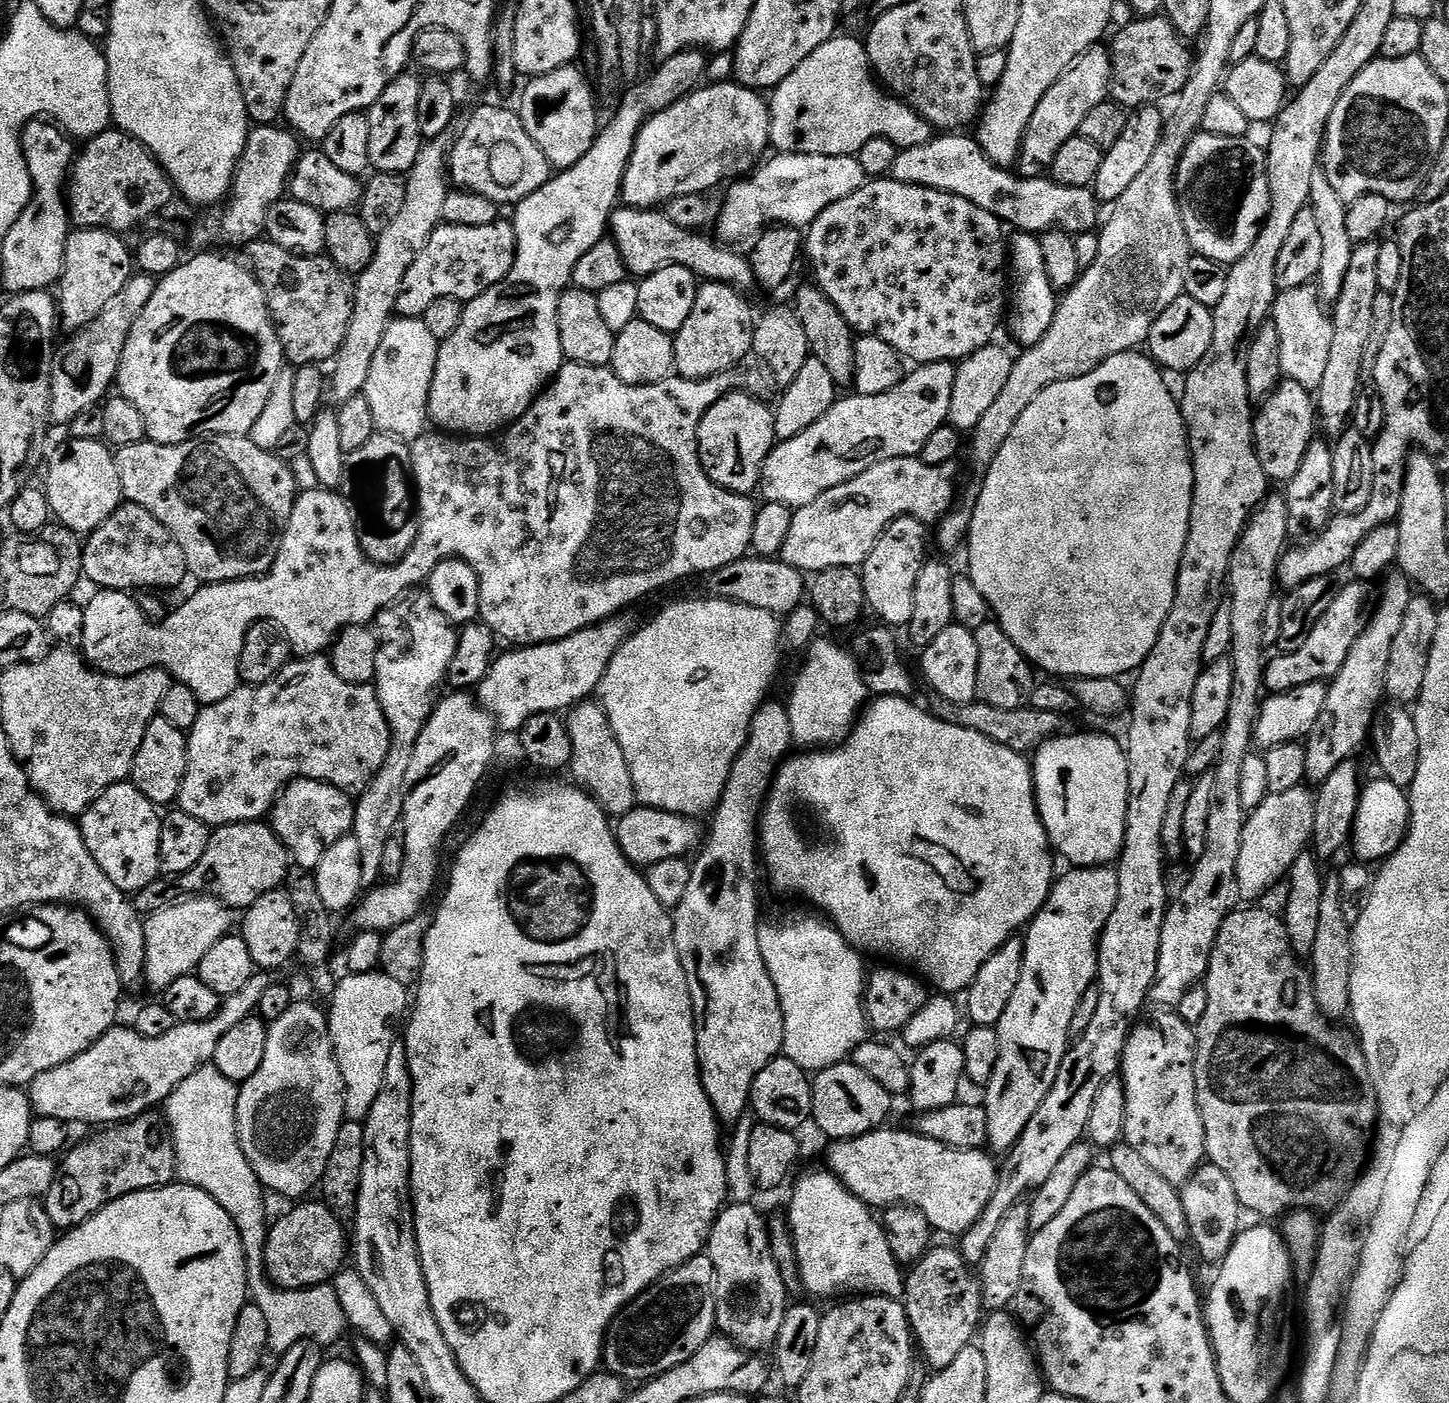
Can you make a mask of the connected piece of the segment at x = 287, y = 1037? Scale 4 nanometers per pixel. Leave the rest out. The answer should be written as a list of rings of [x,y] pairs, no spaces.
[[[294,1002],[282,1018],[271,1021],[268,1024],[268,1037],[266,1038],[266,1054],[262,1054],[262,1066],[258,1066],[257,1072],[249,1080],[245,1080],[238,1088],[238,1102],[236,1103],[236,1129],[238,1130],[238,1142],[242,1146],[242,1154],[246,1154],[246,1162],[258,1174],[260,1184],[269,1193],[277,1192],[280,1196],[289,1196],[292,1202],[299,1201],[308,1191],[315,1189],[320,1183],[326,1170],[326,1162],[330,1162],[330,1154],[334,1151],[334,1142],[338,1139],[338,1130],[344,1124],[344,1079],[342,1070],[336,1061],[334,1046],[328,1029],[328,1017],[323,1011],[320,1012],[312,1004],[300,1004]]]

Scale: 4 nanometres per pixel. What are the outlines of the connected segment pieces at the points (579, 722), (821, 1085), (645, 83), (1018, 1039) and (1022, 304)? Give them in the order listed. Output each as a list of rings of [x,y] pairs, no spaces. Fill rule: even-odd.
[[[599,703],[577,704],[567,713],[566,723],[572,751],[570,773],[572,772],[571,779],[576,787],[584,789],[600,804],[601,810],[612,818],[622,817],[630,809],[637,807],[634,778],[630,778],[630,766],[626,766],[626,754],[622,754],[622,746],[618,746],[618,738]]]
[[[841,1062],[823,1068],[815,1073],[812,1080],[811,1119],[832,1140],[849,1140],[867,1132],[875,1132],[885,1123],[892,1112],[893,1093],[887,1092],[882,1085],[874,1082],[866,1070],[857,1064]]]
[[[694,47],[688,49],[686,52],[679,52],[670,58],[660,60],[657,63],[656,72],[650,73],[649,76],[647,73],[643,79],[627,89],[628,93],[621,98],[620,105],[617,106],[616,113],[612,116],[612,121],[605,128],[603,125],[597,131],[596,140],[590,146],[588,153],[578,162],[574,162],[574,166],[557,171],[552,179],[546,182],[546,186],[542,186],[534,194],[526,197],[523,202],[515,205],[516,257],[514,258],[512,269],[510,269],[500,282],[494,286],[490,286],[481,296],[467,301],[462,318],[458,322],[458,330],[454,330],[454,334],[450,334],[450,338],[446,338],[439,345],[437,366],[434,370],[432,385],[430,386],[427,417],[432,424],[433,422],[436,423],[433,425],[437,429],[443,430],[448,434],[459,434],[465,438],[487,438],[499,433],[501,430],[507,428],[509,424],[514,424],[518,418],[522,418],[522,414],[526,414],[526,410],[534,403],[536,397],[545,391],[549,381],[555,377],[556,373],[566,363],[564,351],[562,350],[562,338],[558,330],[558,302],[560,301],[560,295],[571,285],[574,266],[578,264],[578,258],[582,258],[582,254],[586,254],[586,250],[590,250],[590,246],[594,246],[600,240],[605,239],[606,233],[609,231],[612,213],[620,200],[620,187],[624,181],[628,159],[634,150],[634,142],[638,138],[642,126],[651,116],[658,114],[664,108],[669,108],[675,100],[680,100],[683,96],[688,95],[688,93],[696,91],[705,77],[709,63],[709,57],[707,55],[703,56],[703,54],[705,55],[699,47]]]
[[[1073,867],[1068,871],[1072,872],[1066,873],[1061,880],[1059,877],[1053,883],[1048,900],[1027,925],[1028,936],[1023,937],[1022,974],[999,1024],[995,1025],[1000,1049],[996,1051],[996,1062],[992,1065],[992,1073],[988,1076],[988,1083],[983,1089],[984,1100],[982,1099],[988,1123],[986,1144],[993,1153],[1007,1153],[1016,1145],[1022,1130],[1026,1130],[1026,1122],[1030,1122],[1034,1110],[1038,1110],[1038,1106],[1046,1098],[1058,1074],[1062,1058],[1070,1047],[1071,1018],[1079,1008],[1080,1000],[1096,980],[1096,950],[1100,943],[1100,935],[1110,914],[1114,914],[1114,906],[1118,902],[1118,878],[1115,867]]]
[[[1017,231],[1016,237],[1011,237],[1010,240],[1010,307],[1006,312],[1006,324],[1012,327],[1012,336],[1020,343],[1020,346],[1031,346],[1044,337],[1044,331],[1050,326],[1050,322],[1054,322],[1054,314],[1056,313],[1056,306],[1058,303],[1058,292],[1057,289],[1053,288],[1050,278],[1046,274],[1044,269],[1044,263],[1042,262],[1042,246],[1040,245],[1039,239],[1033,233]]]

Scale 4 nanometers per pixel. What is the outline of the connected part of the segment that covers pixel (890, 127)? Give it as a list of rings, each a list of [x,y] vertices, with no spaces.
[[[837,34],[806,58],[770,96],[770,144],[777,153],[797,152],[807,156],[855,156],[874,138],[886,138],[897,149],[922,146],[933,139],[934,129],[912,108],[911,104],[889,94],[878,83],[868,63],[868,50],[863,39]]]

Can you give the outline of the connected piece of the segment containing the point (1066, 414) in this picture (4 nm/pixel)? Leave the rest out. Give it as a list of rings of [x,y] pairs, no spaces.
[[[1133,350],[1114,354],[1114,358],[1090,374],[1046,386],[1046,390],[1042,390],[1038,398],[1026,406],[1026,410],[1022,410],[1014,430],[1010,430],[1010,438],[1006,438],[1004,445],[996,451],[996,457],[992,459],[992,465],[980,484],[980,495],[976,498],[966,537],[966,575],[972,579],[974,586],[978,586],[982,598],[986,598],[991,615],[1002,626],[1006,638],[1010,638],[1010,642],[1022,650],[1029,664],[1039,671],[1041,668],[1049,672],[1052,675],[1049,677],[1124,678],[1127,672],[1135,673],[1150,650],[1154,650],[1154,642],[1158,642],[1166,614],[1170,614],[1170,606],[1174,606],[1176,579],[1190,526],[1194,470],[1188,449],[1188,431],[1180,413],[1180,401],[1174,392],[1172,396],[1163,375],[1165,373],[1151,355]]]

